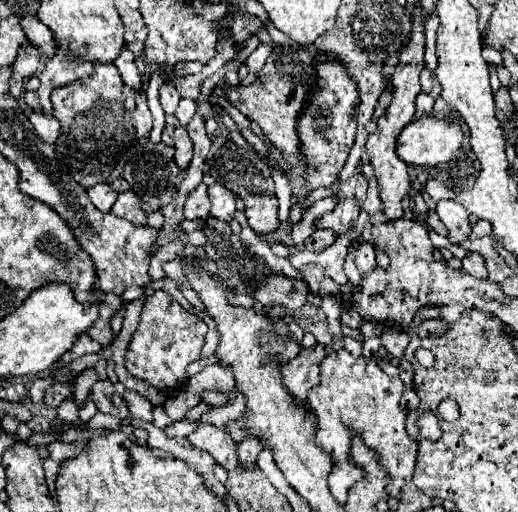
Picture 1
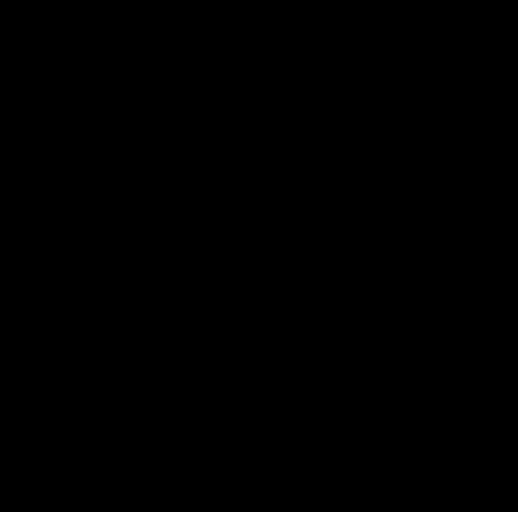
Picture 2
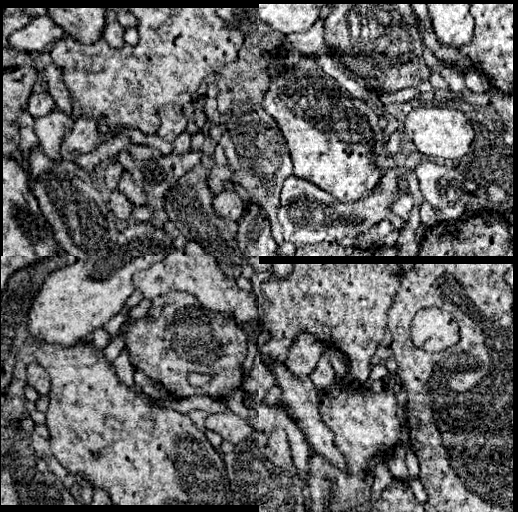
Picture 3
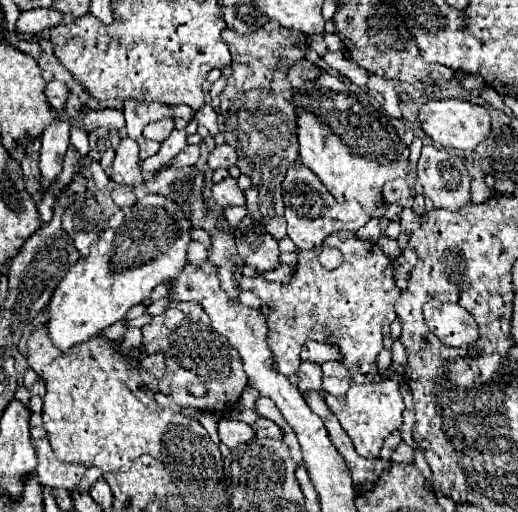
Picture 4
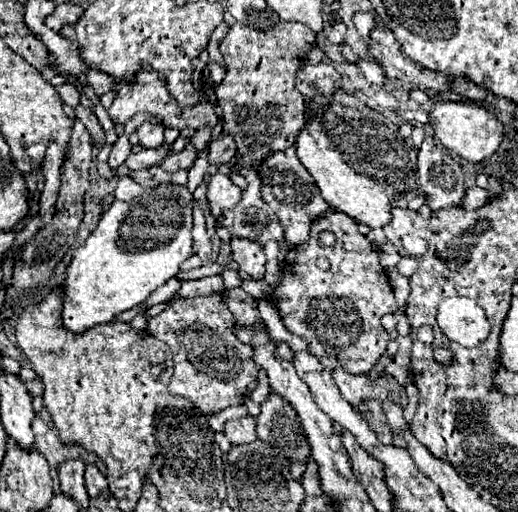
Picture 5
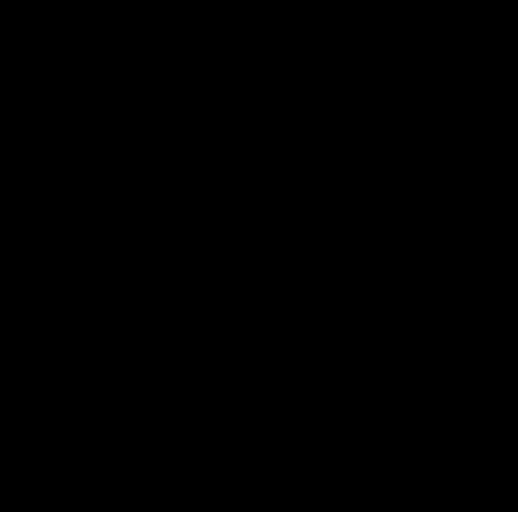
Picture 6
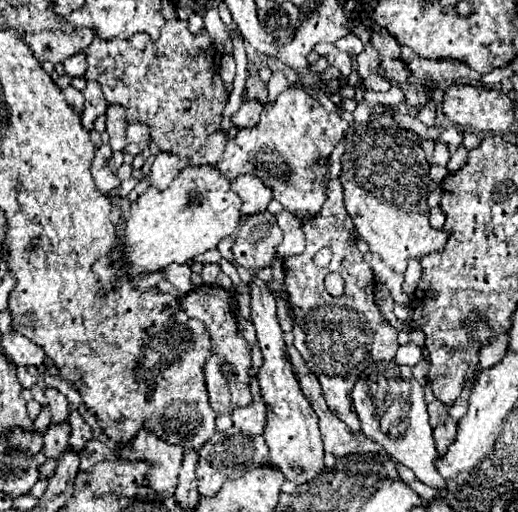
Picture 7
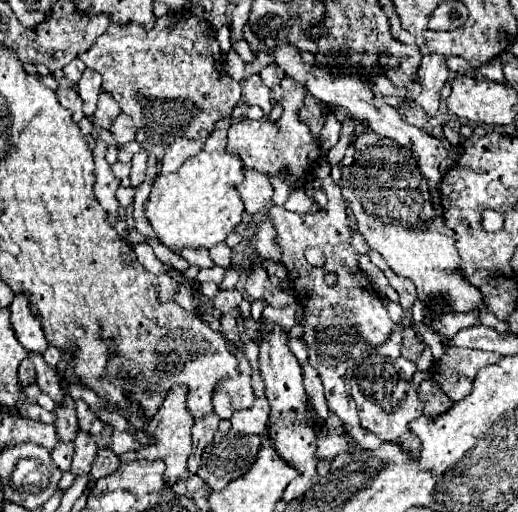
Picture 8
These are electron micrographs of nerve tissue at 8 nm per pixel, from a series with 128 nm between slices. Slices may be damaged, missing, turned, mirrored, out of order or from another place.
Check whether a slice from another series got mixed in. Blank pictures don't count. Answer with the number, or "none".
none

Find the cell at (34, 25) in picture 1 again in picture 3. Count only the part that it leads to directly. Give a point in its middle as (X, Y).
(53, 77)

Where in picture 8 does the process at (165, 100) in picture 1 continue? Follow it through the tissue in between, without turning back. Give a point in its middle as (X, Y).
(123, 130)

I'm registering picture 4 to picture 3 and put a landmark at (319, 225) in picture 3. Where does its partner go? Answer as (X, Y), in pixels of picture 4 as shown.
(325, 221)

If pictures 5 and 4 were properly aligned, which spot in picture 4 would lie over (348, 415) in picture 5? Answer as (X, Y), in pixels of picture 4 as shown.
(343, 418)

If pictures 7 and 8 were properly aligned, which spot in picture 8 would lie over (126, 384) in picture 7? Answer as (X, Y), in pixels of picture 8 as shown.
(128, 391)

